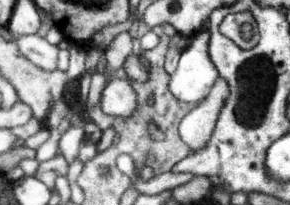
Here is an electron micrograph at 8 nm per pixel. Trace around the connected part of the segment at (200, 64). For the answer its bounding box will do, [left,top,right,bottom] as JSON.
[170,32,218,102]

